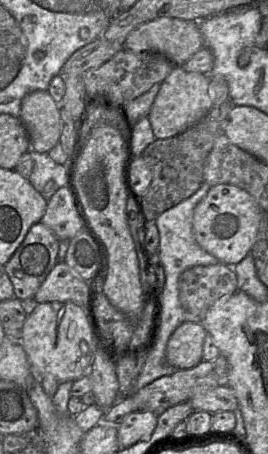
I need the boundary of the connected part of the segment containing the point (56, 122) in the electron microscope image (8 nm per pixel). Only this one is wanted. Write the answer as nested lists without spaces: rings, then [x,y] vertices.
[[[36,90],[23,97],[19,118],[33,150],[47,153],[59,142],[61,109],[47,90]]]

